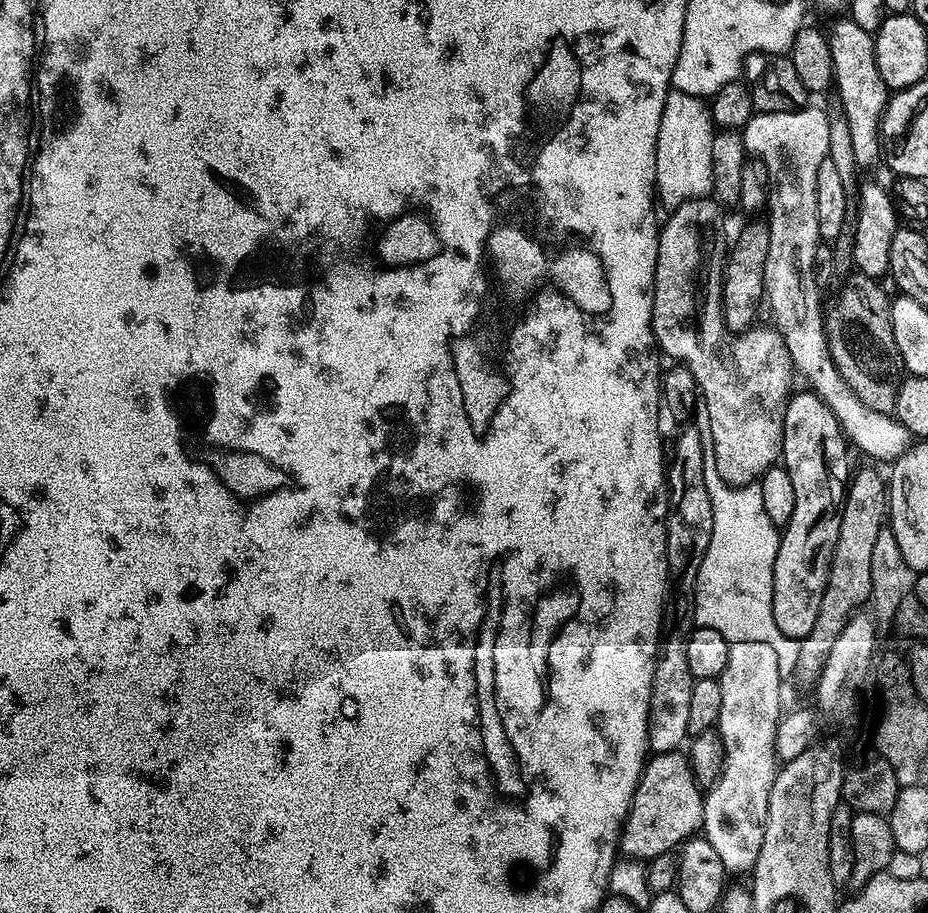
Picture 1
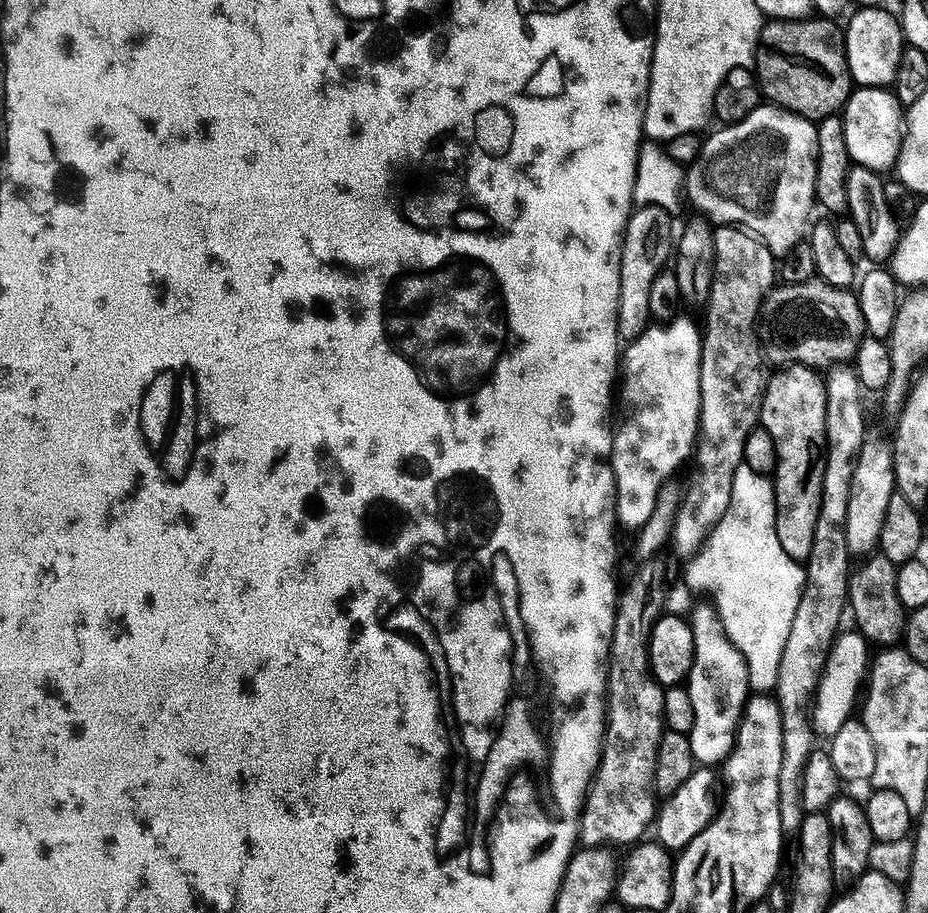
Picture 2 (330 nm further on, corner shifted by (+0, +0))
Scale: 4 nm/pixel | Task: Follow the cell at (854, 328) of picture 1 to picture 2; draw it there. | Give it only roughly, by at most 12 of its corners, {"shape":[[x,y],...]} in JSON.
{"shape":[[773,287],[756,320],[772,366],[851,361],[855,291]]}

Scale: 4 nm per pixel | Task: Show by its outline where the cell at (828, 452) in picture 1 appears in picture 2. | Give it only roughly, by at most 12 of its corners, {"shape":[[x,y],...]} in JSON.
{"shape":[[773,371],[759,427],[776,447],[776,529],[814,546],[826,442],[824,376]]}

